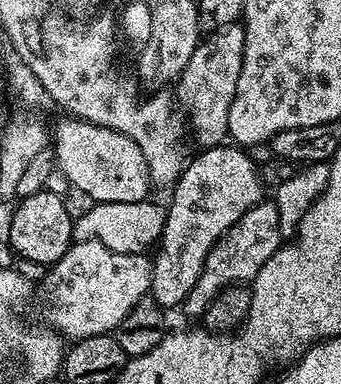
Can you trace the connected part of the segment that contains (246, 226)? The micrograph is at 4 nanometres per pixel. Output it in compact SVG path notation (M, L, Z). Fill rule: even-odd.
M263 200L248 208L220 240L208 252L208 260L204 260L204 272L200 272L200 280L196 280L196 288L188 292L186 301L182 303L180 310L188 317L194 318L205 315L206 309L212 304L212 300L221 290L227 290L229 286L253 283L254 277L272 260L272 256L283 245L284 235L278 228L278 213L276 204L272 200Z

